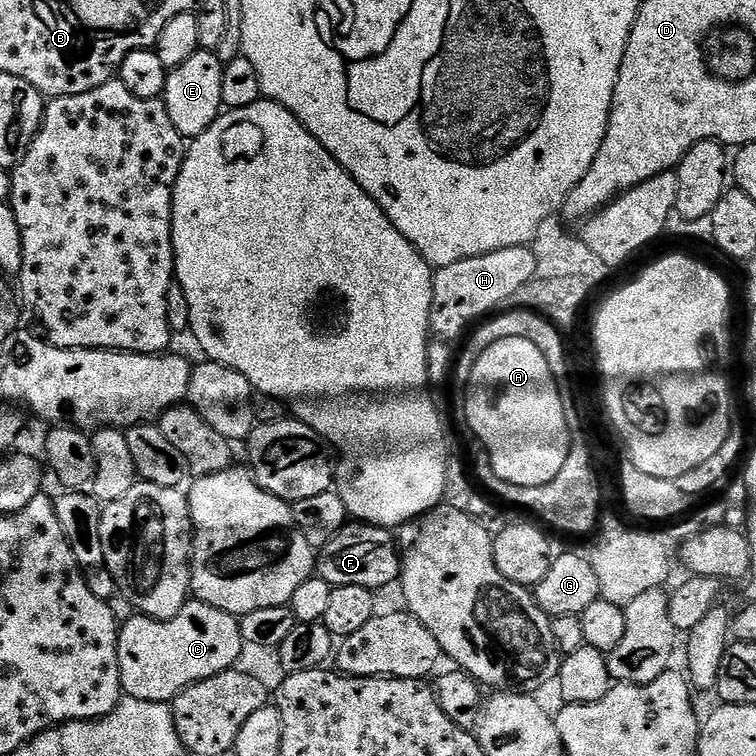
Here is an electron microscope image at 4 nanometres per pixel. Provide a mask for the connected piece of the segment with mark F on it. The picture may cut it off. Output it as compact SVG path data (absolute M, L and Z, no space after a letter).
M347 523L339 534L318 552L318 574L333 588L362 586L377 590L387 583L399 581L400 570L400 549L393 533L387 528L377 528L374 524Z

